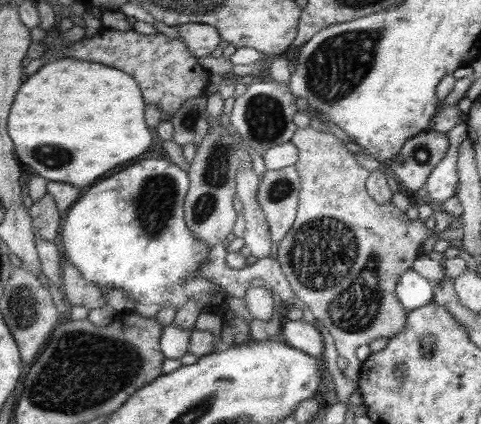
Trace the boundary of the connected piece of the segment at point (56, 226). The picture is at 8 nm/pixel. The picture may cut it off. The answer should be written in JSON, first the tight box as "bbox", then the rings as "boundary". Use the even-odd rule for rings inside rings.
{"bbox":[29,192,64,242],"boundary":[[[45,192],[41,199],[33,202],[29,208],[29,215],[31,215],[31,229],[36,237],[51,242],[57,239],[64,217],[59,212],[55,199],[50,193]]]}

